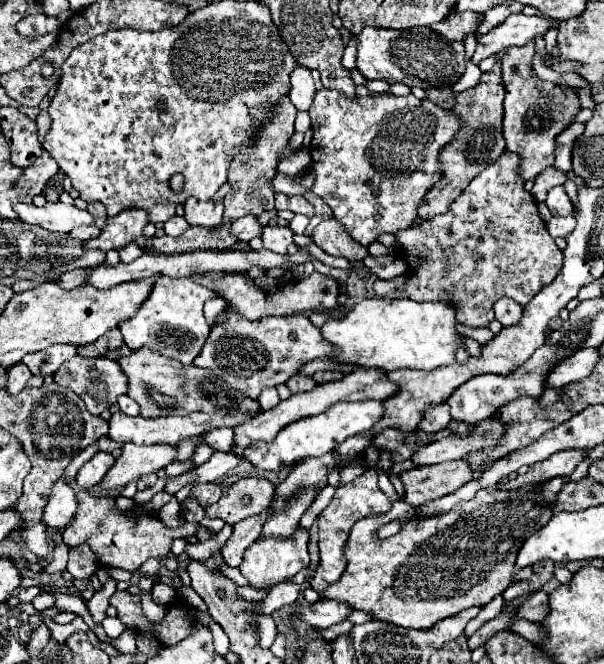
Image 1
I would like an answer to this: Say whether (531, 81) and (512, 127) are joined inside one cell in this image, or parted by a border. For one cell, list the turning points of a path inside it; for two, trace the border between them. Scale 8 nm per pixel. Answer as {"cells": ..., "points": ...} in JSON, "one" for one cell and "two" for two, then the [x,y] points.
{"cells":"one","points":[[520,98]]}

